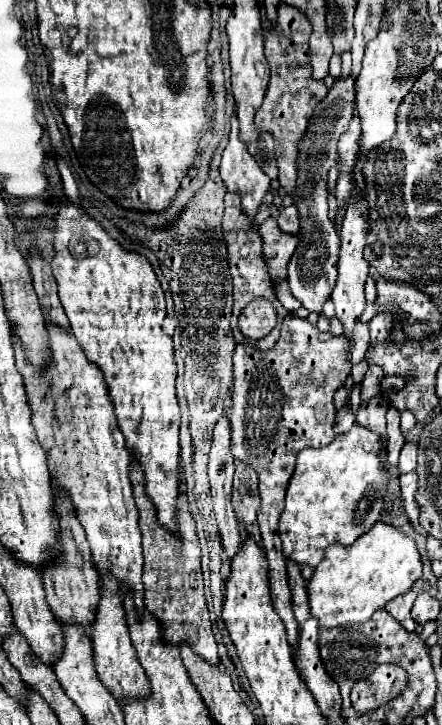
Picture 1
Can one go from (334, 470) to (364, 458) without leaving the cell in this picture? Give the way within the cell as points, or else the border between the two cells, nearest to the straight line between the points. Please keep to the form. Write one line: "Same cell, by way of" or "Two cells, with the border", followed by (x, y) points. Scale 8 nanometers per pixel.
Same cell, by way of (351, 458)

